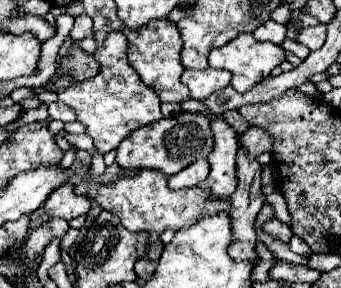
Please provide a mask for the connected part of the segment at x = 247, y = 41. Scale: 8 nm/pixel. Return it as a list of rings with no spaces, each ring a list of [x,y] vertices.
[[[240,34],[222,48],[214,48],[208,56],[212,68],[232,72],[230,86],[244,92],[268,76],[284,62],[284,50],[278,44],[256,42],[252,34]]]

